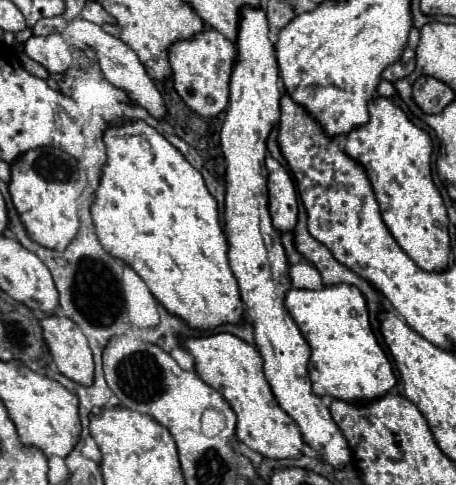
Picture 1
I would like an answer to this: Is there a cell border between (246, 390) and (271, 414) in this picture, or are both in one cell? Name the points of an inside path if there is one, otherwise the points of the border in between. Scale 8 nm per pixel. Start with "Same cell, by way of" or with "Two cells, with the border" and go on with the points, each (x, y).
Same cell, by way of (259, 401)

